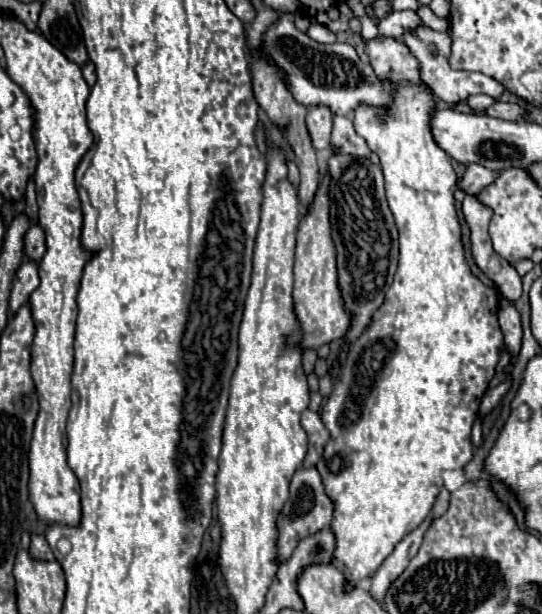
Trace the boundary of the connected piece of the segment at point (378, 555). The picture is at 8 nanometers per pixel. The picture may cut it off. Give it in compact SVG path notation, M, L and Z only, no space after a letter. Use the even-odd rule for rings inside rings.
M378 35L370 41L366 41L366 55L368 55L368 63L372 65L376 77L380 81L388 81L394 83L392 95L390 95L390 103L386 107L370 107L366 103L358 105L356 109L356 117L354 117L354 127L358 131L360 137L366 139L368 147L380 157L380 167L384 171L384 179L386 179L386 197L388 197L388 205L392 211L394 219L396 219L396 227L400 231L400 263L398 263L398 271L394 275L393 283L390 289L386 291L384 303L382 307L372 315L372 321L368 325L368 329L350 345L346 361L342 365L340 377L334 383L334 391L328 397L326 405L322 407L320 415L322 421L326 425L326 429L330 431L330 439L324 447L322 459L318 461L316 469L322 477L324 483L324 491L326 495L332 499L334 503L334 515L332 515L332 531L336 537L336 549L334 549L334 565L338 565L338 569L344 569L344 573L348 575L348 583L346 583L346 591L358 587L358 583L362 579L368 579L370 575L374 575L382 561L394 551L394 545L398 541L402 541L402 537L406 537L408 533L412 533L428 515L430 509L436 501L436 495L440 493L442 487L442 471L444 469L462 469L470 459L472 459L472 423L474 417L478 413L478 405L482 395L488 389L490 379L494 377L494 369L500 357L500 349L504 347L502 341L502 331L498 329L496 323L496 311L498 311L498 295L492 287L484 287L480 283L480 279L476 279L466 263L464 251L462 251L462 243L460 243L460 225L458 225L458 215L456 215L456 207L454 207L454 191L456 191L456 183L458 177L450 165L450 159L446 155L444 149L440 149L440 145L434 141L432 135L432 113L438 109L436 97L434 93L430 93L426 89L426 85L422 83L420 77L420 63L418 59L410 53L410 49L394 37L384 37Z

